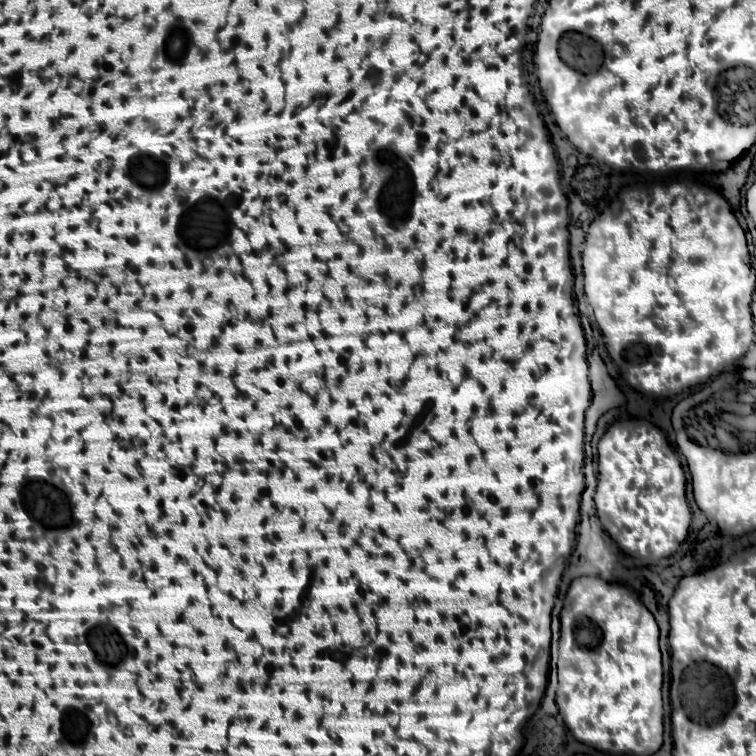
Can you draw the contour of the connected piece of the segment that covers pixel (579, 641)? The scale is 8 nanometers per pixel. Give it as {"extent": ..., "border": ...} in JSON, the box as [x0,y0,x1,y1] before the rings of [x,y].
{"extent":[557,577,663,755],"border":[[[601,577],[573,579],[561,609],[557,707],[573,737],[599,751],[653,755],[663,743],[659,627],[639,595]]]}

